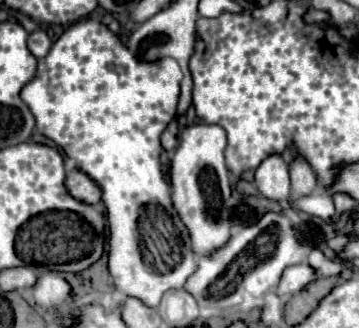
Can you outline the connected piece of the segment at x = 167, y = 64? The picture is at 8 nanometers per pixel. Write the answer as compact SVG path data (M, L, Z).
M86 17L72 23L54 41L48 55L38 59L34 79L20 91L22 101L36 119L36 129L52 139L66 157L76 161L78 171L86 173L102 189L102 203L110 227L108 271L124 295L138 297L148 307L156 307L168 289L184 287L186 277L198 267L190 233L172 207L172 191L160 169L160 135L176 117L180 79L182 71L172 57L142 61L100 19Z

